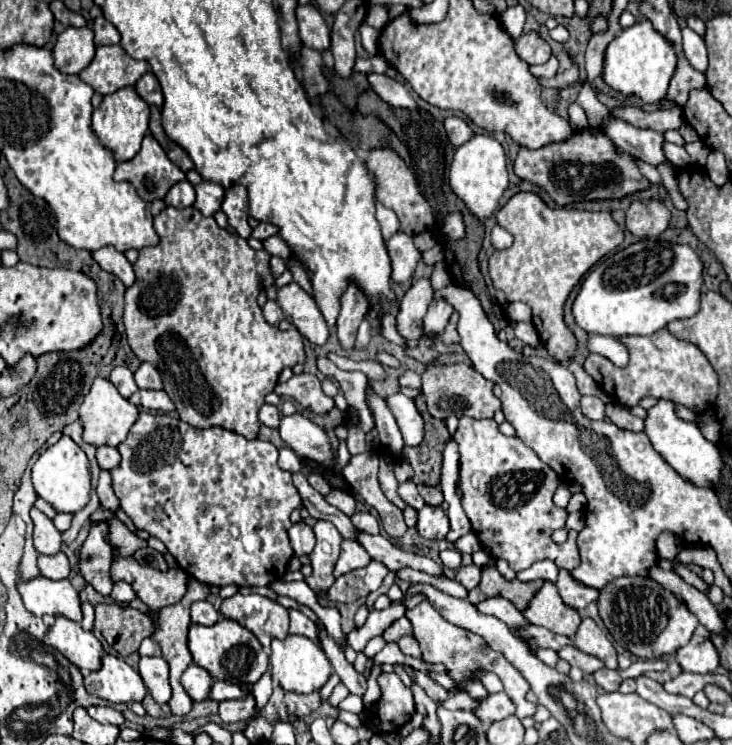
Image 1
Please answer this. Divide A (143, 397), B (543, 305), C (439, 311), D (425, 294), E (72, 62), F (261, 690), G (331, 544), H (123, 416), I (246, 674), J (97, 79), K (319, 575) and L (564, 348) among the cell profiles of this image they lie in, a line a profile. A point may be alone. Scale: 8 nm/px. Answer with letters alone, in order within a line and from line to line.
A
B L
C
D
E
F
G K
H
I
J

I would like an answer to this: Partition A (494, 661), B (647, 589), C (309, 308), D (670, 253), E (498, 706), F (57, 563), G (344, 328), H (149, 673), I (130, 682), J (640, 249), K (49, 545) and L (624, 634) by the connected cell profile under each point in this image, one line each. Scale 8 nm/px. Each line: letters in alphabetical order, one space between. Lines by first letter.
A
B L
C
D J
E
F
G
H
I
K

